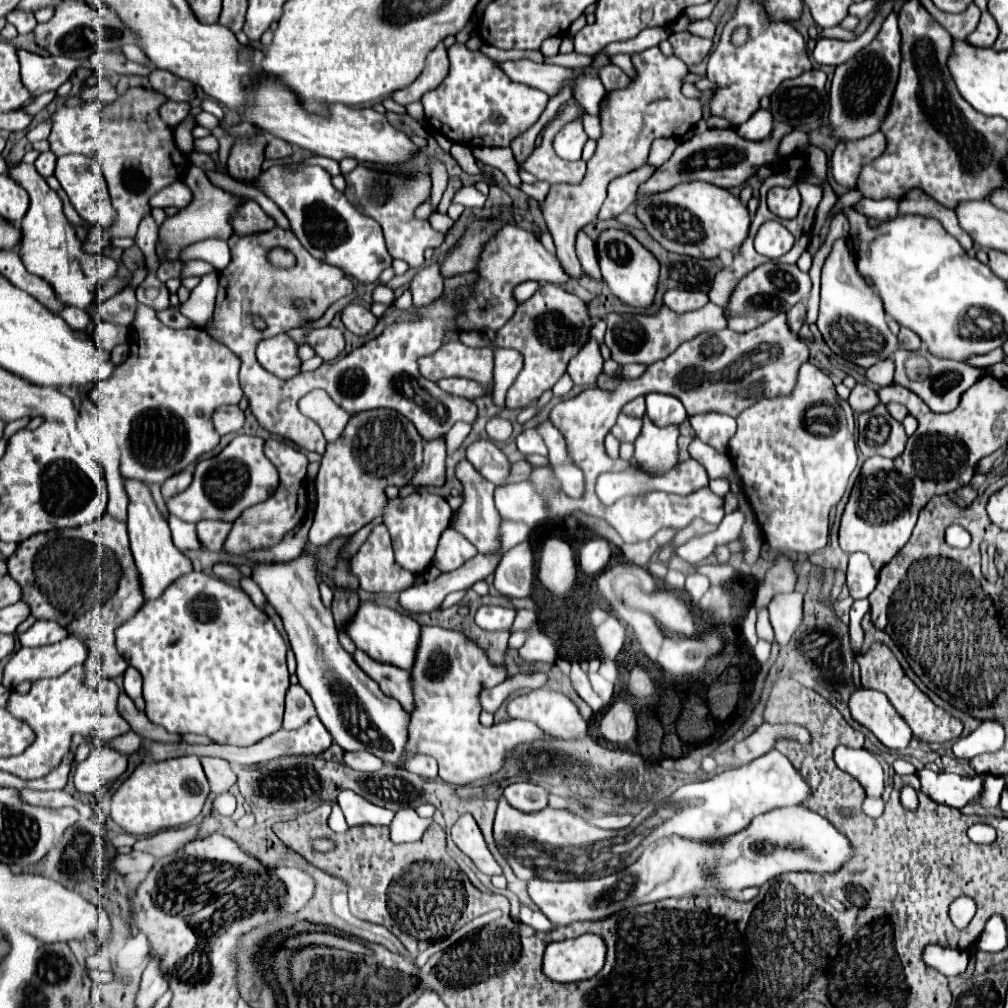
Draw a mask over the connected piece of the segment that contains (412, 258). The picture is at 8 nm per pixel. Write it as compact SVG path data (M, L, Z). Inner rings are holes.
M358 164L352 172L344 174L344 178L346 178L344 194L348 196L348 200L356 204L356 208L360 208L364 216L372 216L372 220L376 220L382 226L388 254L392 258L404 260L410 268L424 266L424 250L438 248L444 242L444 234L434 230L430 222L418 222L414 218L414 210L426 200L430 200L430 192L432 192L430 176L422 172L414 176L406 176L406 174L390 172L386 168L380 170L380 168L368 168L364 164Z

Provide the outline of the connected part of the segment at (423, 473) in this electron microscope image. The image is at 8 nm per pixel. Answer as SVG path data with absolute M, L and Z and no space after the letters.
M444 436L424 444L424 464L410 480L416 486L442 486L444 484L444 460L446 460L446 442Z

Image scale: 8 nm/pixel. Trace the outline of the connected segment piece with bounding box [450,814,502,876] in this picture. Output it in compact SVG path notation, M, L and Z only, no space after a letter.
M462 814L458 818L458 822L452 826L450 830L450 836L454 840L454 844L474 862L474 866L488 874L488 876L494 876L494 874L502 874L500 866L496 864L496 860L492 858L492 854L488 852L486 848L486 842L482 838L482 832L476 824L476 820L472 818L472 814Z

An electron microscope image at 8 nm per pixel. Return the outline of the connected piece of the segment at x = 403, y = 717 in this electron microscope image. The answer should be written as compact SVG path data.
M302 554L296 560L280 564L254 564L252 580L260 586L266 600L284 622L290 648L298 662L298 682L310 694L318 718L342 750L366 750L384 762L396 764L408 738L408 714L398 700L384 696L370 676L360 672L354 658L340 646L338 628L332 610L320 600L317 583L318 560L314 554Z

